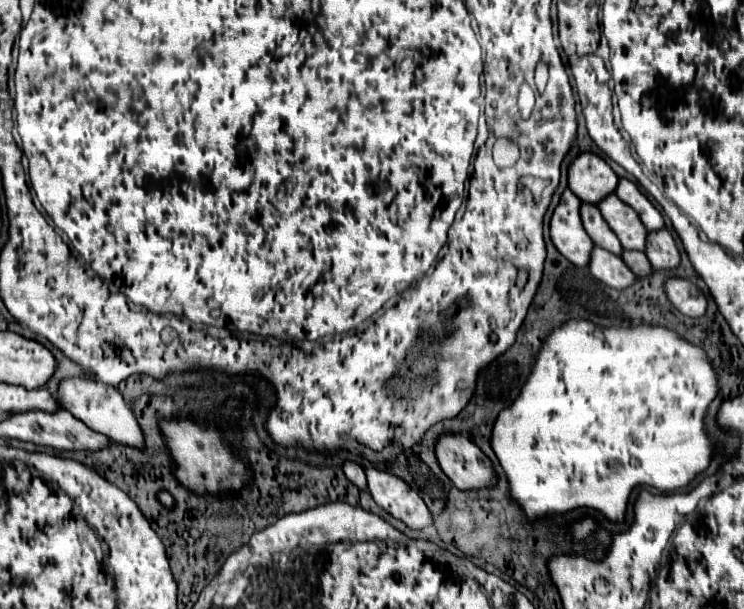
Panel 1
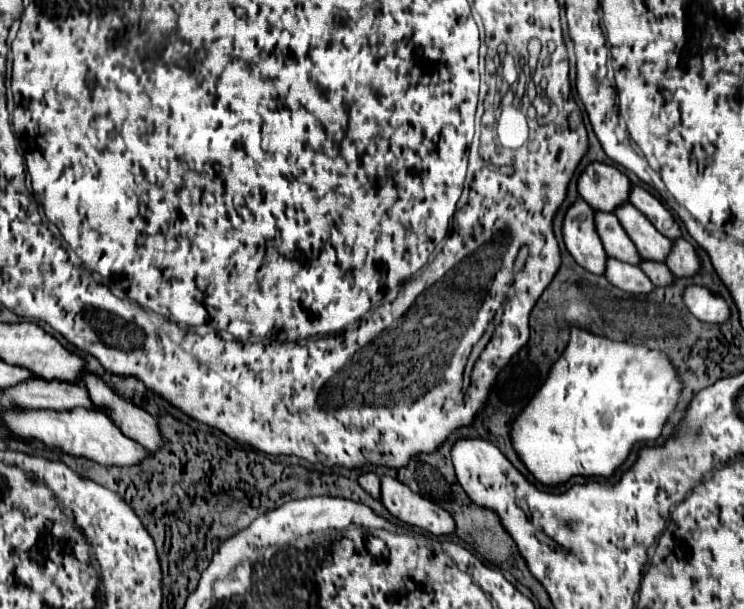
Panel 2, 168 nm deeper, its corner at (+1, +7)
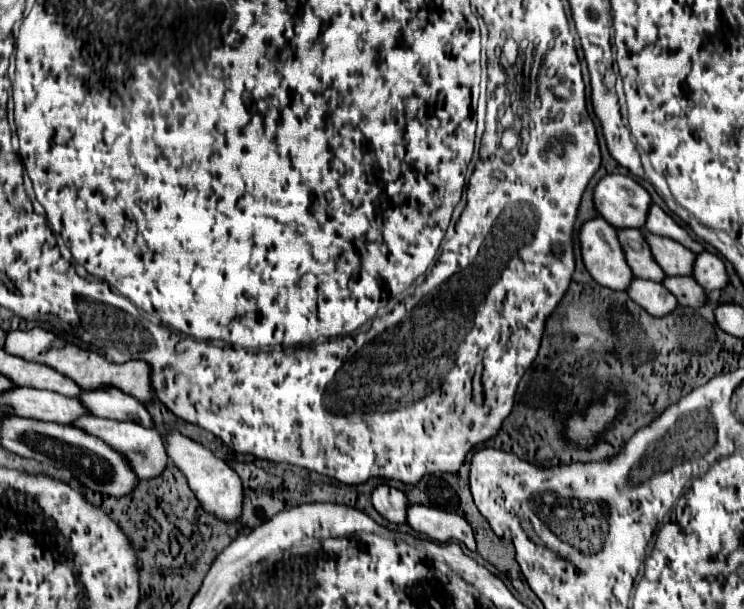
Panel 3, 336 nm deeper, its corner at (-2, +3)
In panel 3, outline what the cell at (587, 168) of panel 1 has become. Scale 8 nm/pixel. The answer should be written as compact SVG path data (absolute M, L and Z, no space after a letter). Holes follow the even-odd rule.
M608 174L594 188L594 206L616 228L644 228L650 196L630 176Z

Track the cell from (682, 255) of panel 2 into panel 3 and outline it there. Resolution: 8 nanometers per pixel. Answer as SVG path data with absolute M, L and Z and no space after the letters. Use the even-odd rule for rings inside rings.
M710 252L696 254L696 262L692 268L692 278L704 288L704 290L718 290L724 288L728 282L724 262Z

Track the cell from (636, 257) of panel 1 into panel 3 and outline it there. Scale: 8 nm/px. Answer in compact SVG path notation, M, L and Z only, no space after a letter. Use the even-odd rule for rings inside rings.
M666 276L662 280L664 288L672 292L680 306L692 306L698 308L704 304L704 290L692 282L690 276Z

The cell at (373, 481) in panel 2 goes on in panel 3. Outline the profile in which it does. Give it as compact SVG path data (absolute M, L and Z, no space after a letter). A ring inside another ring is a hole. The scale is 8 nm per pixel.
M378 484L372 490L372 504L374 504L374 508L386 520L390 520L394 524L406 522L406 506L408 506L408 500L406 500L404 492L394 490L388 484Z

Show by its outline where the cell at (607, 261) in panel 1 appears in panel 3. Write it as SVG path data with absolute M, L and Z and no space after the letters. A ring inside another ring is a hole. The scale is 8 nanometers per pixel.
M632 278L626 292L636 304L640 304L652 316L666 316L678 306L674 296L662 284L652 280Z

